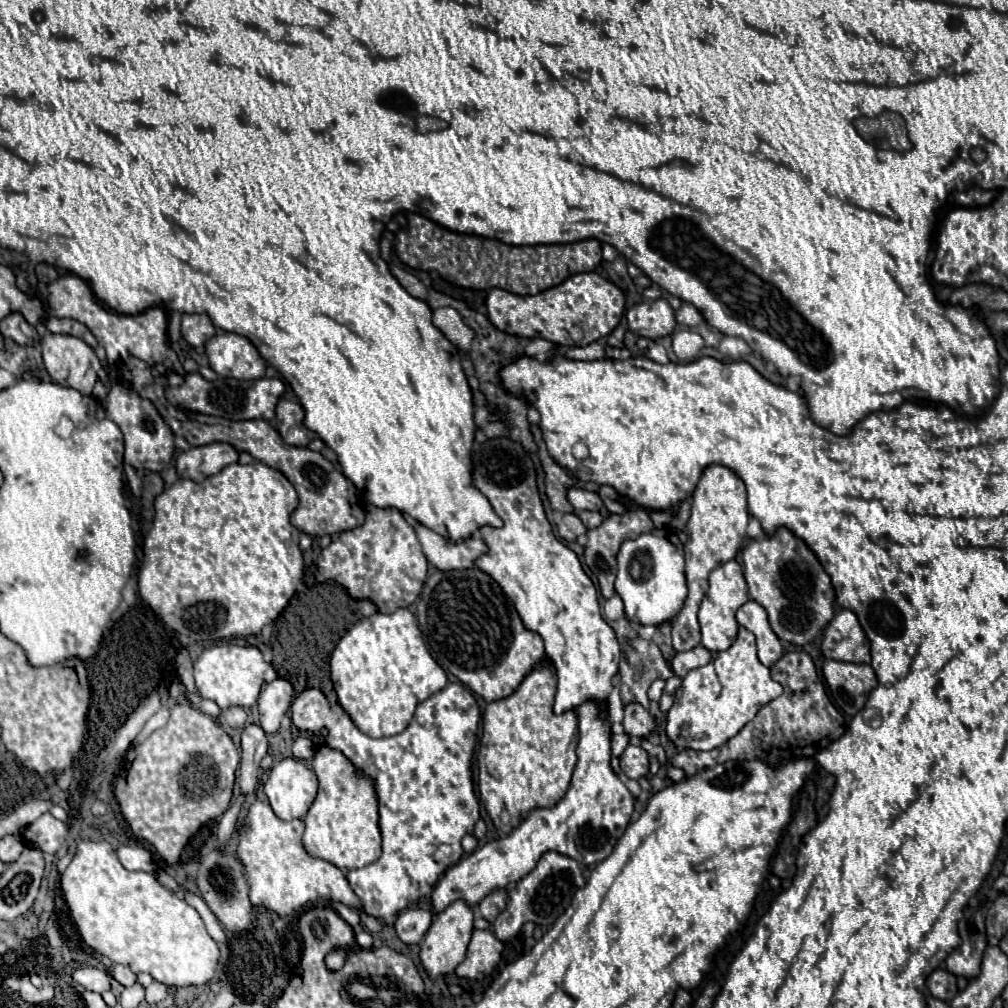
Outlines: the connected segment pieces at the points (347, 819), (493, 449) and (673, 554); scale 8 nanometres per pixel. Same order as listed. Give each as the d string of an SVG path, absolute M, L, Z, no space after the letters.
M321 747L315 753L313 771L319 777L319 793L303 819L305 851L341 869L357 869L377 861L381 857L381 831L373 779L359 771L341 751L331 747Z
M495 437L487 439L485 443L475 443L471 459L473 459L473 475L471 475L473 487L477 487L489 499L491 507L497 511L497 515L503 521L503 527L487 525L479 529L479 535L487 545L487 553L477 557L475 565L487 575L491 575L505 591L505 595L509 595L523 625L543 637L545 655L549 657L557 675L557 693L555 693L553 711L561 713L567 709L577 709L581 703L589 699L597 699L605 709L607 697L611 693L611 677L619 669L619 659L621 659L619 643L611 625L607 625L601 617L597 589L583 571L579 557L575 555L575 551L565 547L553 535L551 523L547 521L543 501L537 489L537 471L529 453L523 449L519 441L513 441L509 437Z
M653 529L649 533L639 535L637 539L629 539L621 545L617 555L619 571L615 579L615 591L625 603L625 615L633 623L643 625L661 625L665 621L671 621L677 611L681 611L687 595L687 581L685 581L685 561L683 561L683 543L677 539L675 533L669 529Z

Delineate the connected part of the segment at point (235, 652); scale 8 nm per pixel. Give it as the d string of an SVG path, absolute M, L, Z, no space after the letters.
M215 645L205 649L195 661L195 685L205 699L215 701L221 709L229 709L233 705L253 707L257 703L261 685L265 683L263 675L269 663L263 659L263 653L257 647L241 647L241 645Z

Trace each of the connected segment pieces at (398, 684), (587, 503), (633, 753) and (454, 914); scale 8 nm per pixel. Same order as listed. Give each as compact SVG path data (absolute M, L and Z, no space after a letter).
M397 609L391 615L375 613L367 619L357 621L335 647L329 665L341 707L345 707L345 713L349 713L357 727L361 727L361 731L365 731L369 737L387 737L401 733L409 725L415 707L447 685L447 673L429 655L417 619L409 609Z
M573 487L569 489L569 495L567 499L571 501L571 505L581 511L581 509L589 509L589 511L599 511L603 507L603 501L597 493L591 493L587 489L581 489L581 487Z
M629 745L619 759L621 759L621 771L629 779L639 779L649 773L649 755L639 745Z
M463 899L453 901L451 905L447 905L441 913L435 915L429 931L425 933L423 941L421 941L421 963L427 969L427 973L431 977L443 975L443 973L453 973L455 967L465 959L467 953L467 945L471 941L471 933L473 933L473 909L469 903L465 903Z

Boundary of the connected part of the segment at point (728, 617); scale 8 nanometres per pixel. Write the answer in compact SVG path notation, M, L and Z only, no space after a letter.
M733 559L727 563L721 563L711 575L709 575L709 591L699 607L699 625L701 625L701 643L711 653L725 651L731 647L731 643L737 637L737 621L735 611L749 599L745 577L741 575L741 565Z

